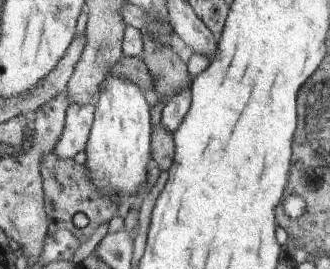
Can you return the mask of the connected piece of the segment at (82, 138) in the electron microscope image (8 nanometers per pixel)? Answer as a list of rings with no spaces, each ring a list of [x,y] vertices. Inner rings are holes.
[[[97,101],[85,105],[77,102],[69,104],[65,111],[65,129],[55,149],[59,157],[72,158],[79,151],[86,151],[92,125],[96,120],[96,109]]]

